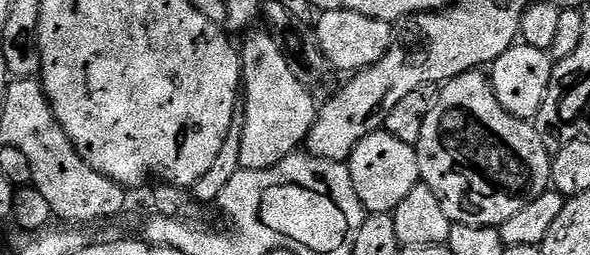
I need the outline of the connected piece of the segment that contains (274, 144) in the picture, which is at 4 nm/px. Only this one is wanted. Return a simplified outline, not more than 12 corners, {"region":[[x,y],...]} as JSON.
{"region":[[268,30],[240,48],[244,169],[309,138],[318,100]]}

